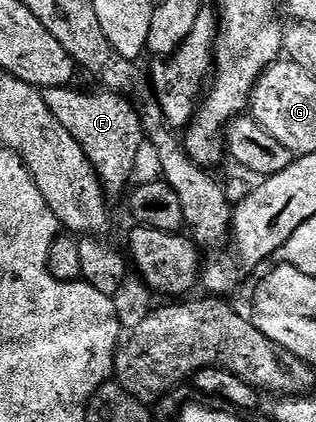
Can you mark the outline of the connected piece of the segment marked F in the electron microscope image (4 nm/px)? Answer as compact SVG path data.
M55 86L52 90L45 90L44 103L50 108L50 112L54 112L58 124L62 124L62 128L66 128L66 132L70 132L74 140L78 140L94 172L100 177L105 195L123 195L126 187L133 181L131 178L136 170L140 145L145 145L146 142L140 115L127 97L105 88L79 90L78 86Z

